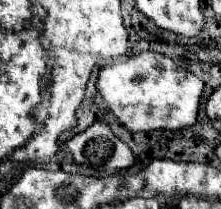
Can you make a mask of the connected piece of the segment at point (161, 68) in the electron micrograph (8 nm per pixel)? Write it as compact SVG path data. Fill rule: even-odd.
M141 52L133 58L111 62L99 70L97 78L97 92L117 120L131 132L179 130L193 126L203 86L205 84L197 76L189 76L185 68L157 52Z

